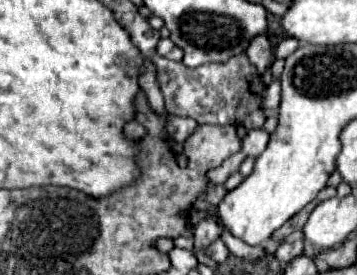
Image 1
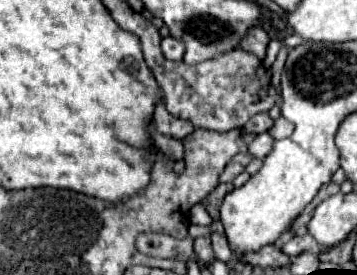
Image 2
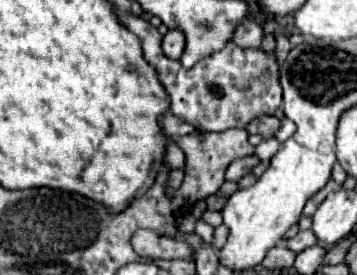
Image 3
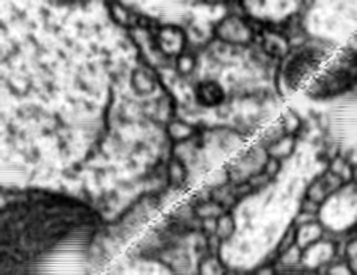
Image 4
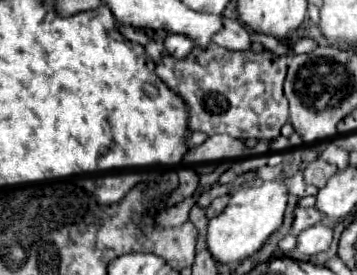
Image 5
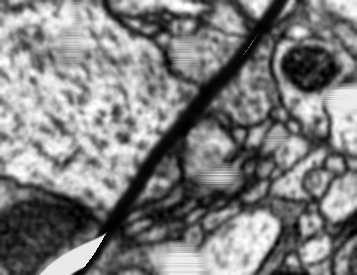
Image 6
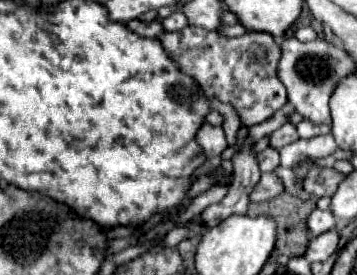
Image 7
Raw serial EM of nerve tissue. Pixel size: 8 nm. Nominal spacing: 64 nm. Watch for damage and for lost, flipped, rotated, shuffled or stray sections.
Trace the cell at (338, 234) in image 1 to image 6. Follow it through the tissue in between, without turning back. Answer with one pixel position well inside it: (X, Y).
(347, 192)

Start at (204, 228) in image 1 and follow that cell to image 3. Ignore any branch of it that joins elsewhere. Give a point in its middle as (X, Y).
(207, 263)

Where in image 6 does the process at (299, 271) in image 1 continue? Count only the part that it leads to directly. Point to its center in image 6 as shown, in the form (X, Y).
(318, 248)

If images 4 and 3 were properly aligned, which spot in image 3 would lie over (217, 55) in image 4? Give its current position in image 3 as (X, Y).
(221, 52)

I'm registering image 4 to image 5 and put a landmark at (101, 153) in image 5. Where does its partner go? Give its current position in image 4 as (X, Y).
(94, 140)

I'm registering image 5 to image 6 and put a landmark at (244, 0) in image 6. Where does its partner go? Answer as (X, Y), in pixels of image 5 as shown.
(238, 9)

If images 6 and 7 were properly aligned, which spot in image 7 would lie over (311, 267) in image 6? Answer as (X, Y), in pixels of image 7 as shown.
(315, 268)

